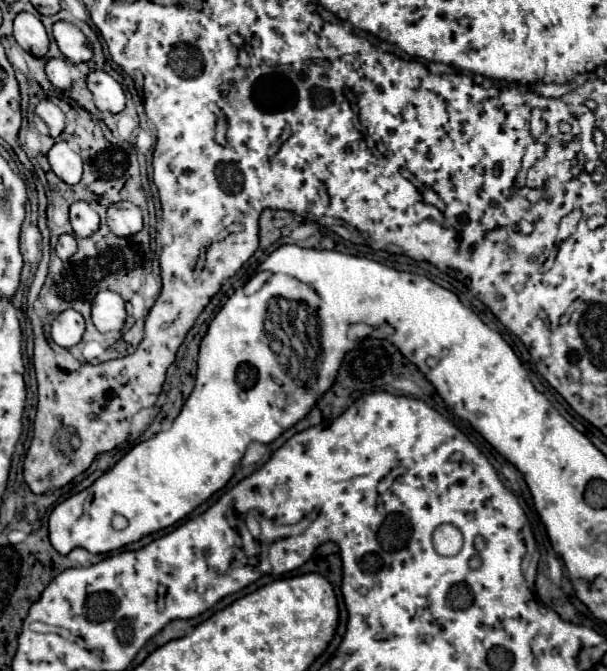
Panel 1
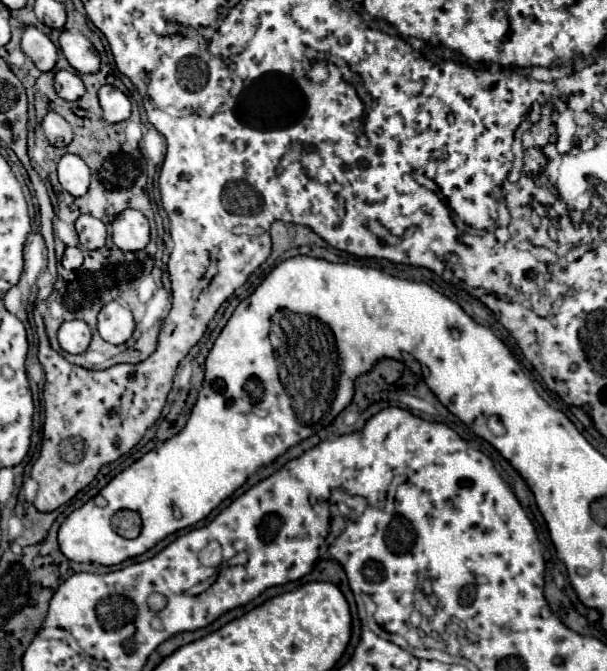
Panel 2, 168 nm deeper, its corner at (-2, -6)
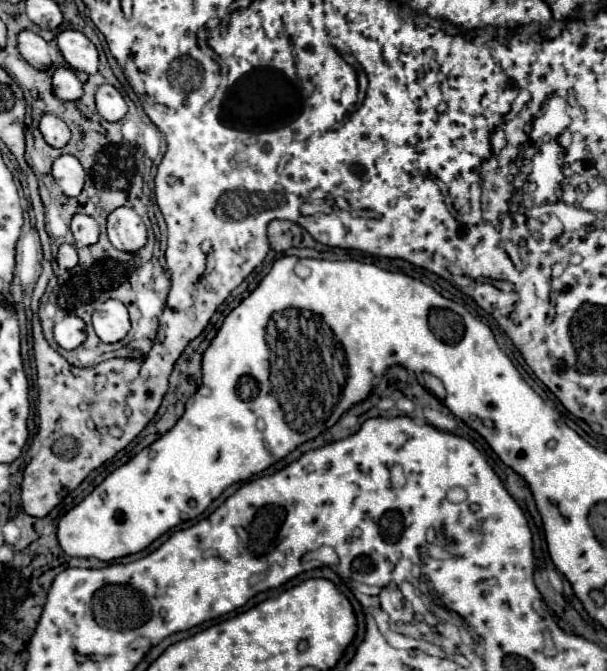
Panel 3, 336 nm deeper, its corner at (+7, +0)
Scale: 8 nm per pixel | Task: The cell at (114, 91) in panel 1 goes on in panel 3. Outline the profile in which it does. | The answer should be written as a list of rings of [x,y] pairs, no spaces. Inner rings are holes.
[[[100,85],[96,91],[96,109],[106,121],[118,121],[126,115],[128,105],[112,85]]]

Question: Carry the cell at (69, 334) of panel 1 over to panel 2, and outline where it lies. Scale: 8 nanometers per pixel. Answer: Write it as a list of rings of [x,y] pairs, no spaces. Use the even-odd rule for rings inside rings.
[[[73,319],[73,321],[65,321],[59,327],[59,345],[63,351],[79,355],[83,353],[91,343],[91,329],[85,321]]]

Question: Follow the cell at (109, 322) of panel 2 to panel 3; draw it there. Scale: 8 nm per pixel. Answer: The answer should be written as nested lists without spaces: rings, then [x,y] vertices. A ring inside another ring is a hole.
[[[108,299],[102,303],[100,309],[94,311],[92,315],[94,331],[104,343],[116,343],[126,337],[130,331],[130,321],[128,321],[128,311],[124,303],[116,299]]]

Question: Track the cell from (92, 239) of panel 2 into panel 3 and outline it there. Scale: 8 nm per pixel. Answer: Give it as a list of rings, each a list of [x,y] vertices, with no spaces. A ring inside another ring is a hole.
[[[74,215],[72,217],[72,233],[76,239],[76,247],[88,247],[98,241],[98,223],[88,215]]]

